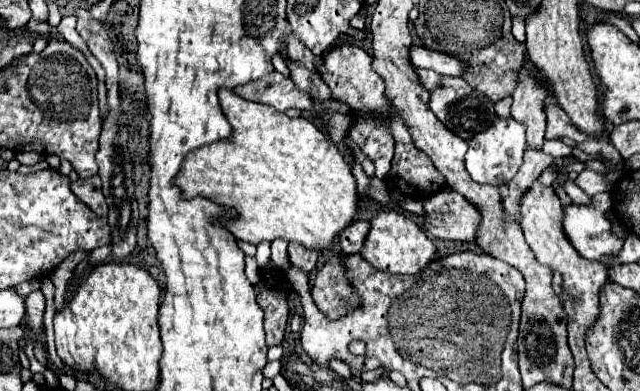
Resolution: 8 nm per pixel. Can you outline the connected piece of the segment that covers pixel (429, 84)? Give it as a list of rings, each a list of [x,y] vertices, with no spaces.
[[[417,70],[417,80],[421,80],[421,86],[425,86],[425,88],[437,88],[441,76],[435,72],[429,72],[429,70]]]

